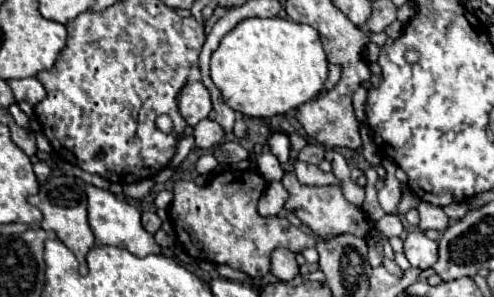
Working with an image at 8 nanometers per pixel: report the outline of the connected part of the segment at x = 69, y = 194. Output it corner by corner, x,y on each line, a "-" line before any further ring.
62,175
62,177
50,177
36,195
32,195
28,199
34,207
38,207
44,215
42,219
42,229
44,231
54,231
58,235
58,239
76,255
78,263
80,263
80,273
86,275
88,273
88,265
86,265
86,253
94,247
94,233
90,229
88,223
88,199
86,199
86,191
82,189
82,185
78,185
74,179

